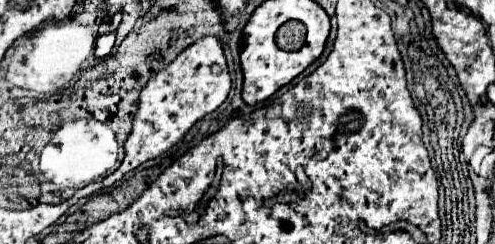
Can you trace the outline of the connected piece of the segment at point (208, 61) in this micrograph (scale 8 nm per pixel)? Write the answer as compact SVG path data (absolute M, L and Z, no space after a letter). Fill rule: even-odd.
M203 37L197 43L183 49L173 63L161 69L143 87L133 119L133 129L125 141L125 159L121 167L105 177L101 187L109 187L119 181L127 171L139 167L141 163L159 157L169 147L173 147L199 119L215 111L229 95L231 79L227 71L227 61L223 47L217 37Z

